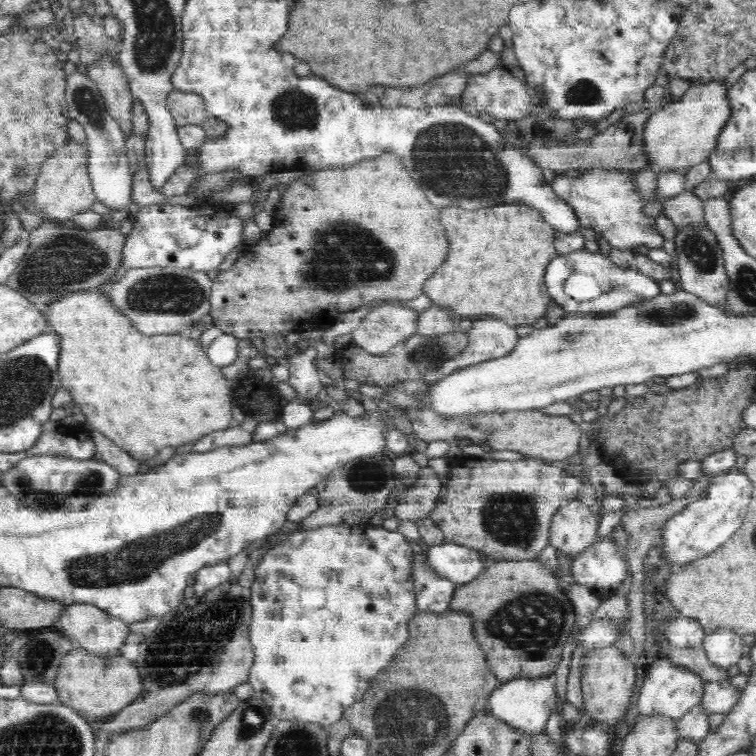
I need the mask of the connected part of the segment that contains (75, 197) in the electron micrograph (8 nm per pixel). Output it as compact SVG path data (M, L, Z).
M72 140L60 146L42 165L27 211L43 217L45 221L64 223L74 214L90 210L97 198L88 176L87 162L86 143L76 144Z

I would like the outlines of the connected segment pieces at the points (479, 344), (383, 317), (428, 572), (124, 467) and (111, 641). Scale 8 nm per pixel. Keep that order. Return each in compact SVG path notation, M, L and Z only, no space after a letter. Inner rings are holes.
M488 316L478 317L473 321L471 329L466 333L469 338L468 347L459 356L428 371L421 378L424 382L432 384L452 371L506 356L516 347L520 337L512 325Z
M384 304L372 309L353 330L353 343L381 355L417 334L419 314L406 306Z
M424 551L415 556L411 574L412 580L415 583L415 605L419 612L446 612L450 610L449 604L452 600L452 596L454 596L454 592L456 592L458 584L440 575L436 575L436 571L432 571L432 568L428 565L429 563L428 560L426 560Z
M94 430L90 433L95 442L100 458L114 467L121 475L135 475L140 470L141 461L132 458L126 451L118 448L109 438L101 432Z
M71 604L65 607L58 622L63 634L74 641L75 646L85 648L89 653L97 656L113 657L120 654L119 650L130 632L130 624L120 620L118 616L110 616L102 608L94 604Z

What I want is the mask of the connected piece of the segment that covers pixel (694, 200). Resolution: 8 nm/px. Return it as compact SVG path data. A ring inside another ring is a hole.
M684 191L665 198L661 202L661 209L679 229L690 225L706 225L704 203L695 193Z

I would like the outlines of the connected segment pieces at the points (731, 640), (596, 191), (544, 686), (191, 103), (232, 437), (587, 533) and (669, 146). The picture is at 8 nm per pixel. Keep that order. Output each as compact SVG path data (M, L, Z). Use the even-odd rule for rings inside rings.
M725 628L706 633L702 647L708 660L726 670L733 664L737 664L744 650L742 637Z
M606 168L584 170L587 171L578 177L557 174L550 183L553 191L572 207L582 227L592 228L601 238L608 240L611 248L618 250L631 250L640 244L652 249L662 247L666 240L655 231L655 219L648 219L644 215L645 205L631 179L634 171Z
M516 677L501 683L489 696L489 711L498 720L503 720L512 728L537 735L545 732L546 720L554 708L554 680L546 677Z
M174 89L165 102L177 127L201 125L210 116L204 99L193 92L187 93Z
M247 416L242 424L233 424L224 430L217 430L193 443L196 452L210 452L229 446L246 446L253 441L256 426L260 424L256 416Z
M577 498L571 500L570 503L560 507L552 517L549 544L556 548L556 552L557 550L565 552L571 560L574 560L597 540L598 524L599 514L595 514L591 507L588 507Z
M706 82L702 86L691 86L678 101L649 113L643 128L647 166L660 175L662 170L688 172L692 166L708 161L719 134L730 118L730 96L726 96L724 84Z

